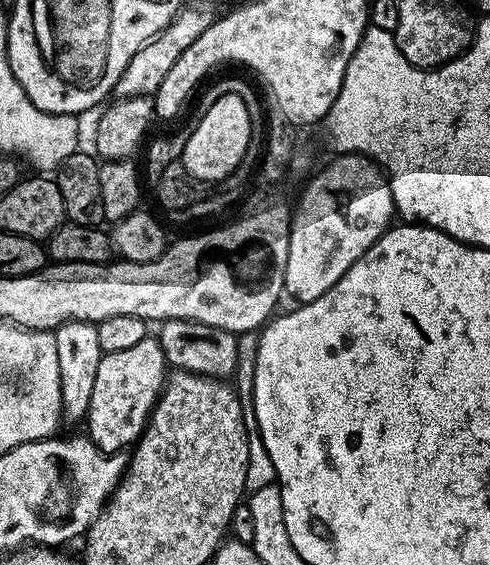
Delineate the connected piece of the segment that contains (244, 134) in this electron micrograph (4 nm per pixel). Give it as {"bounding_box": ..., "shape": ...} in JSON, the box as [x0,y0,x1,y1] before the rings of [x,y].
{"bounding_box":[180,93,250,185],"shape":[[[233,93],[219,94],[219,99],[203,113],[198,124],[190,131],[180,147],[180,162],[192,177],[202,183],[213,185],[229,180],[230,174],[240,165],[244,153],[248,149],[250,122],[248,121],[248,105],[239,95]]]}

